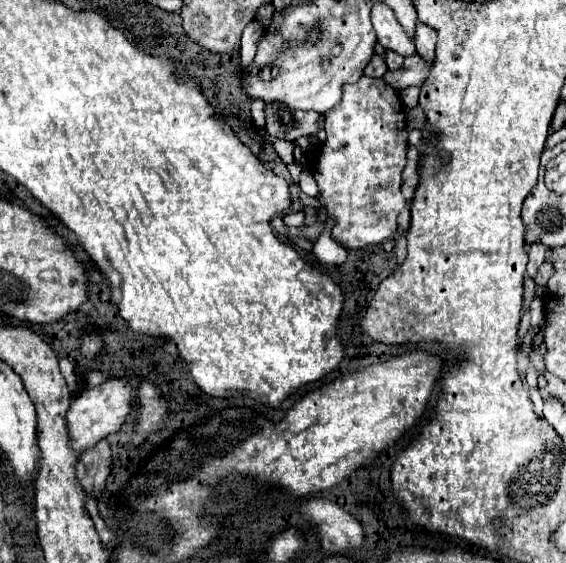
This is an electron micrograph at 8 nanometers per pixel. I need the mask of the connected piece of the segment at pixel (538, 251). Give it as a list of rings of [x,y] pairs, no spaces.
[[[532,244],[528,248],[528,256],[530,256],[530,262],[528,262],[528,274],[534,278],[536,276],[536,270],[538,266],[544,264],[544,258],[546,258],[546,248],[542,244]]]

